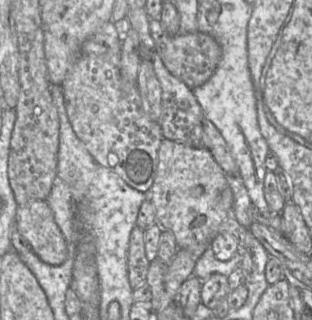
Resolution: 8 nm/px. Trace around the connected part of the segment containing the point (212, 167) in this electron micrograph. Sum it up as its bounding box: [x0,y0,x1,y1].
[146,139,233,249]

